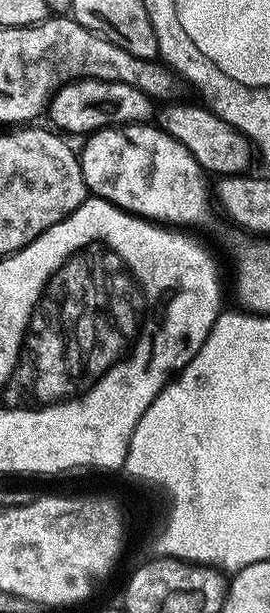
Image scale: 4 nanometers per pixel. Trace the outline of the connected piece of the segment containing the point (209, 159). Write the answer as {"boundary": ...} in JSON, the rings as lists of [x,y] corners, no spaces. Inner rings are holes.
{"boundary":[[[202,103],[195,105],[167,105],[158,110],[158,128],[166,131],[208,174],[215,173],[219,177],[234,177],[248,172],[247,164],[253,161],[253,149],[247,137],[241,135],[225,119],[221,119],[212,109]],[[159,117],[159,121],[158,121]]]}

